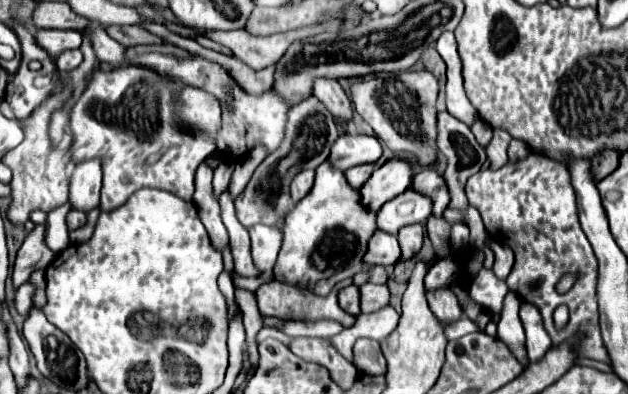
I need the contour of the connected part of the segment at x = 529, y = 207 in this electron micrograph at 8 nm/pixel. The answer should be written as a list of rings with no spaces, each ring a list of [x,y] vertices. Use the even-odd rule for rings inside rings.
[[[530,152],[527,159],[507,163],[497,171],[477,171],[467,179],[465,191],[469,203],[479,211],[491,239],[515,251],[515,265],[505,283],[521,301],[533,303],[541,311],[553,345],[583,331],[585,337],[575,345],[577,351],[583,353],[583,357],[609,363],[597,327],[597,257],[579,225],[577,197],[569,169],[549,157]],[[567,273],[577,275],[577,279],[573,287],[561,295],[555,285]],[[535,283],[537,287],[533,287]],[[559,305],[567,305],[569,309],[569,321],[563,329],[557,329],[553,323],[553,311]]]

